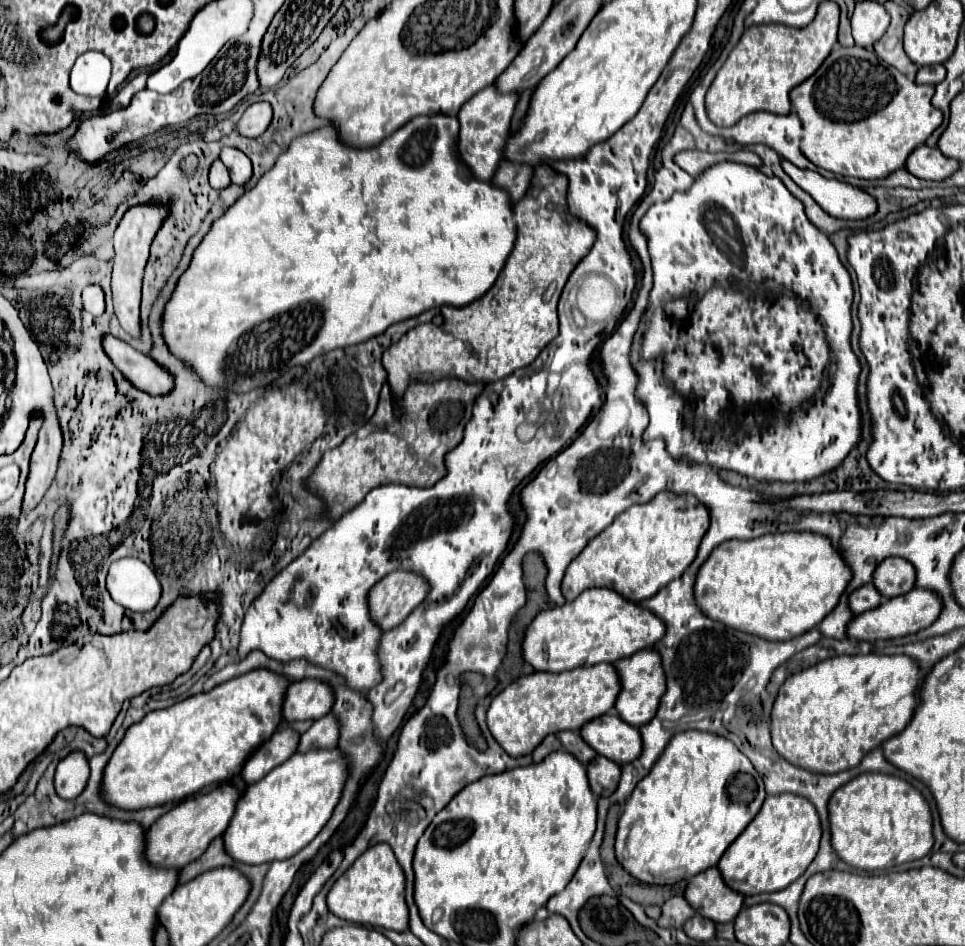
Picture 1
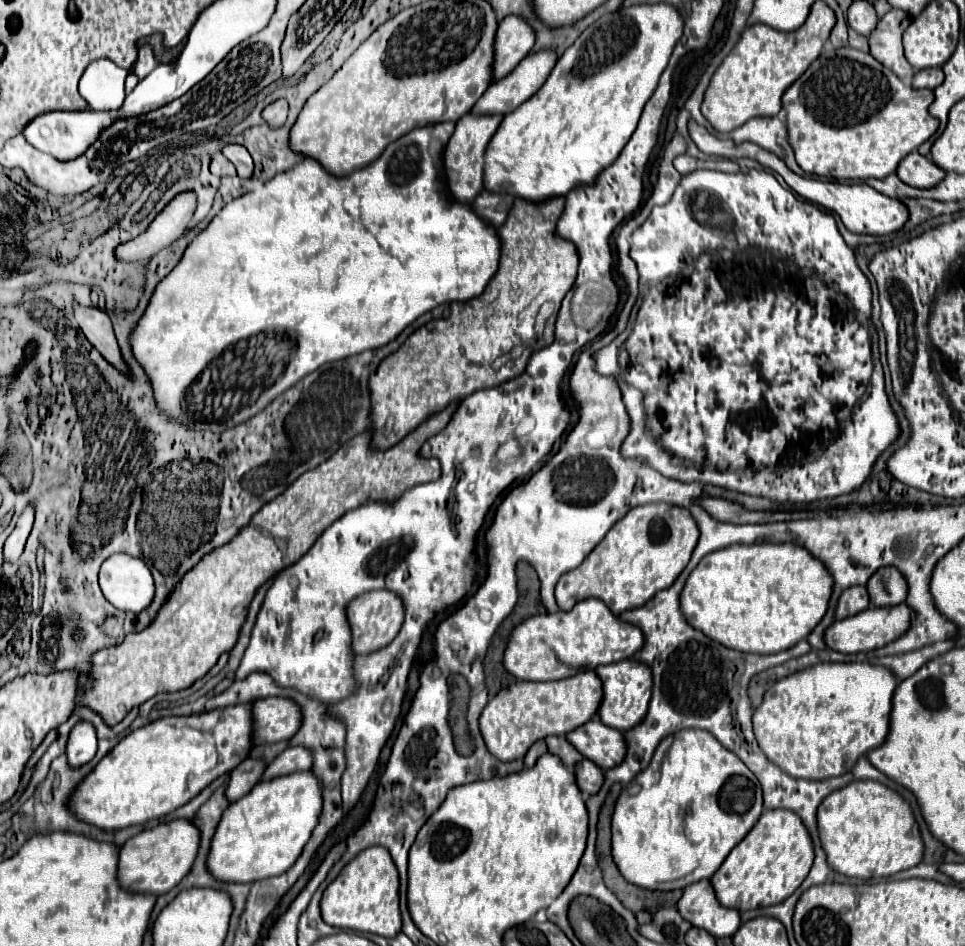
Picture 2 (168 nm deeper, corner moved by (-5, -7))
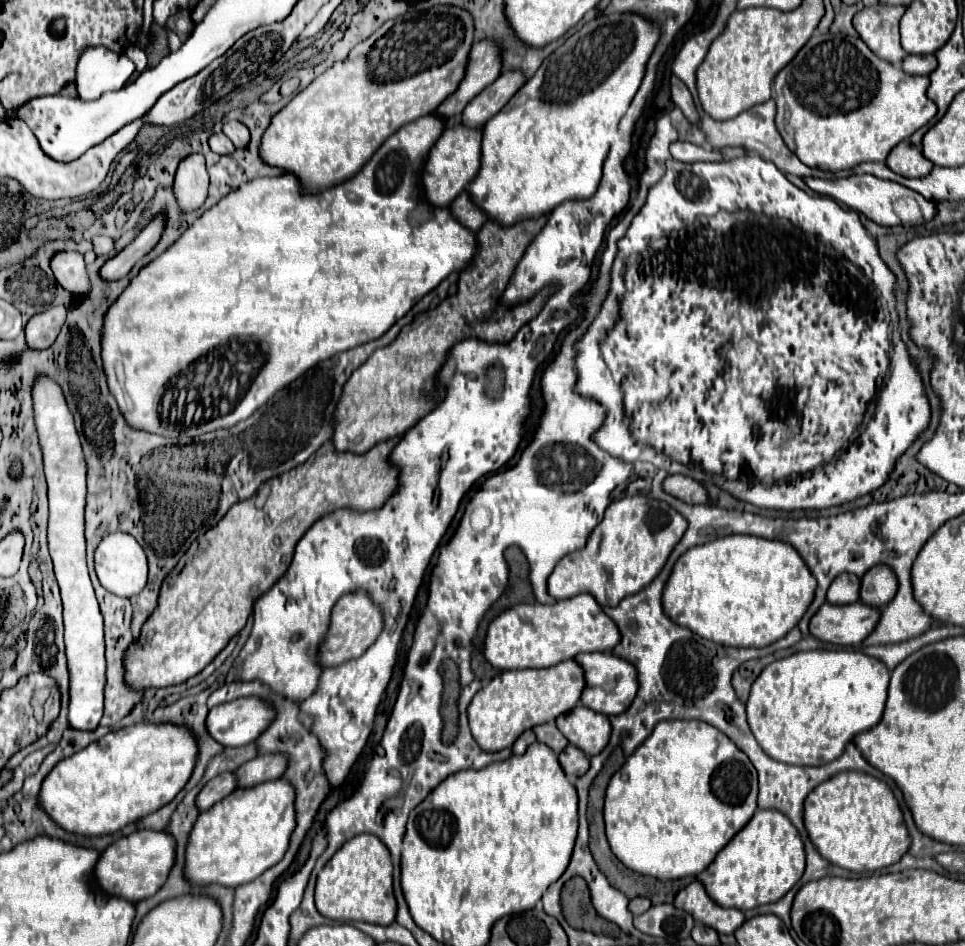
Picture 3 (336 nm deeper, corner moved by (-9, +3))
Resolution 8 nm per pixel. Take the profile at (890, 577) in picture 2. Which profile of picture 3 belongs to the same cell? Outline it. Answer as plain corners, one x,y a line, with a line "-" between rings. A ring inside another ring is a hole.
877,564
873,566
861,580
861,602
883,608
897,594
897,576
893,576
889,566

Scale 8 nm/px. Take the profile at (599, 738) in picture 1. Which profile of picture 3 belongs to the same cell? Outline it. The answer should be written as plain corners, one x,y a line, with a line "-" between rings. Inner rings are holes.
577,706
569,714
559,716
557,728
573,746
587,752
587,756
597,756
603,752
605,744
609,744
611,738
609,718
585,706

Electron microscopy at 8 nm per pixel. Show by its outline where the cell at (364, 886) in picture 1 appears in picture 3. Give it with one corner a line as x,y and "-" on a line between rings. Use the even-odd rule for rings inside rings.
361,834
345,842
341,850
325,864
317,876
315,886
317,910
331,918
343,922
369,922
369,924
393,924
397,914
397,900
393,894
393,864
391,854
373,834

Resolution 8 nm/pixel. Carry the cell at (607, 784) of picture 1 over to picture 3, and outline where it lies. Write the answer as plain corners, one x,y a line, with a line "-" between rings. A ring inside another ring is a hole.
569,744
569,748
565,748
565,752
559,754
559,762
571,782
575,782
589,770
589,756
585,756
585,752
581,752
573,744

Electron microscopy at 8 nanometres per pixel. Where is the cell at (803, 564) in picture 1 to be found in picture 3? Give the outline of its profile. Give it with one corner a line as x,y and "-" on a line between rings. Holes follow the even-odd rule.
733,534
707,542
705,546
695,546
691,552
685,552
673,568
671,580
665,588
665,612
667,616
689,626
701,638
725,644
725,646
769,646
781,640
789,630
793,630
807,608
811,606
817,590
817,580
811,570
805,566
805,560
789,542
767,540
759,536

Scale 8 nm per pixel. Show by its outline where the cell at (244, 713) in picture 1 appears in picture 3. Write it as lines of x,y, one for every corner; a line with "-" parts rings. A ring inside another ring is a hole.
139,722
103,736
77,756
61,760
41,786
41,806
69,832
113,834
169,804
189,782
197,758
199,742
189,726

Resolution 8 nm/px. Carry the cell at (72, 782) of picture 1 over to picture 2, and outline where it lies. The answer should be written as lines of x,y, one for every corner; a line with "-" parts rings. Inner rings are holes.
77,722
73,726
73,730
69,732
69,740
67,740
67,756
69,756
69,764
71,766
81,766
85,762
89,762
97,752
97,734
95,734
95,726
91,722

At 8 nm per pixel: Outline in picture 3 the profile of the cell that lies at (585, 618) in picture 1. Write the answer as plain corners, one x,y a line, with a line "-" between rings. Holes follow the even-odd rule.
577,594
555,604
517,604
497,616
487,630
485,658
501,670
551,668
583,652
609,652
621,640
619,626
591,594

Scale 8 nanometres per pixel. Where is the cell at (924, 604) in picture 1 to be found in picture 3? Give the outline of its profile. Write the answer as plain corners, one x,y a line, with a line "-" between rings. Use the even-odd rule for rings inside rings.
825,602
811,618
809,628
819,640
839,646
857,646
875,630
879,618
881,610
865,602
849,606
833,606

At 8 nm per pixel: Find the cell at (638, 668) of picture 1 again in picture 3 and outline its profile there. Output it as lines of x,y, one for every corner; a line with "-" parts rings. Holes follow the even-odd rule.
613,652
585,654
585,656
579,656
577,662
585,668
585,680
587,680
587,688
583,692
581,704
605,716
623,714
633,704
639,688
639,678
637,678
637,668
631,662
615,656

